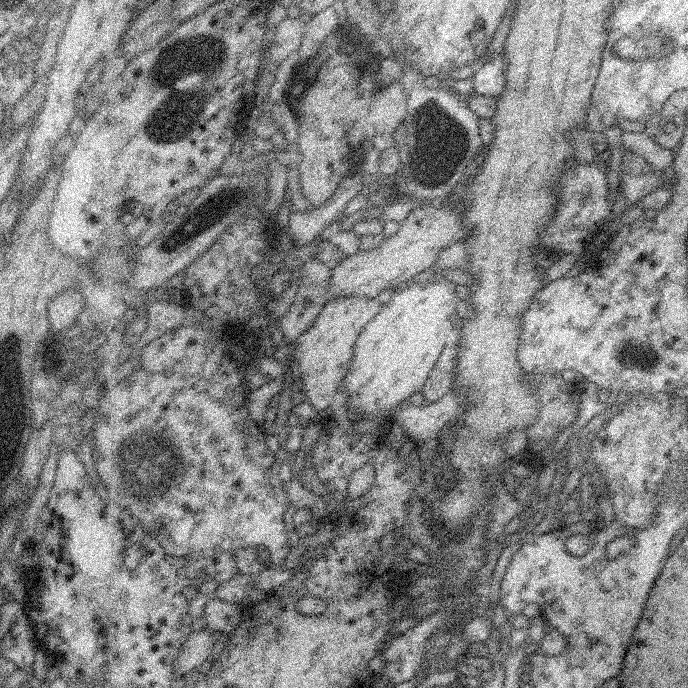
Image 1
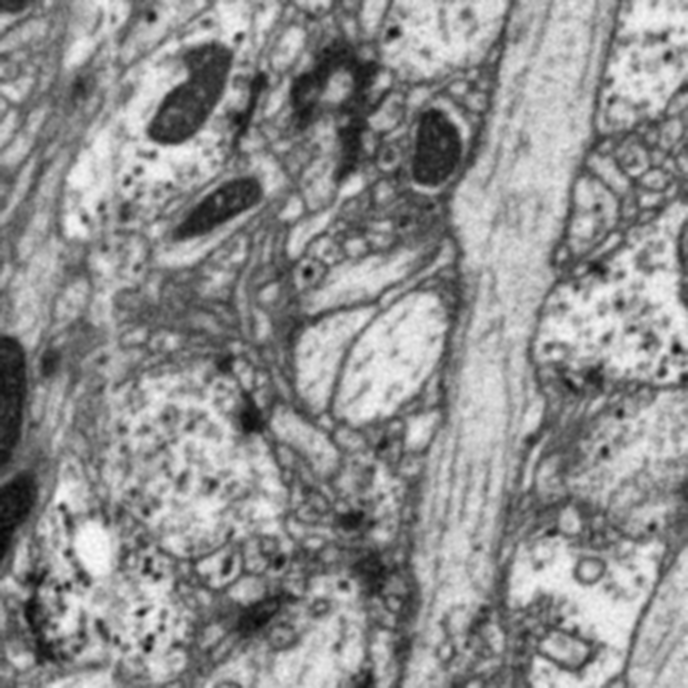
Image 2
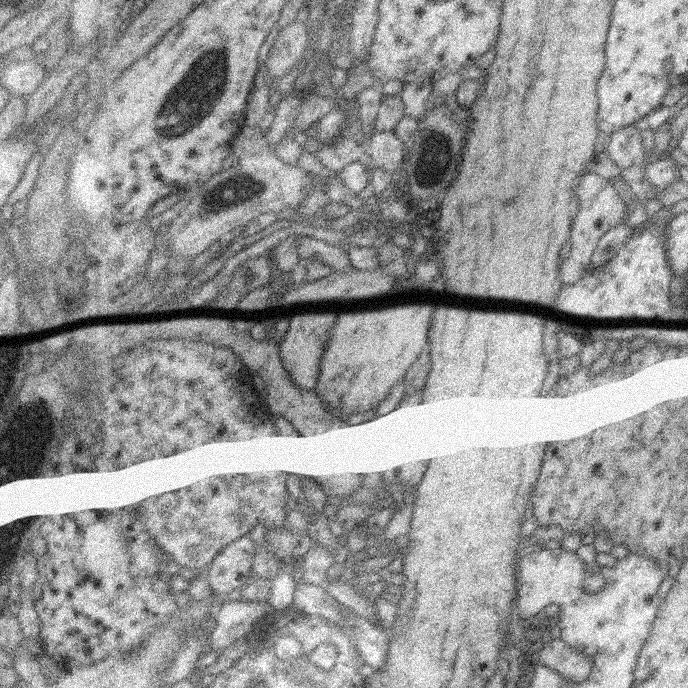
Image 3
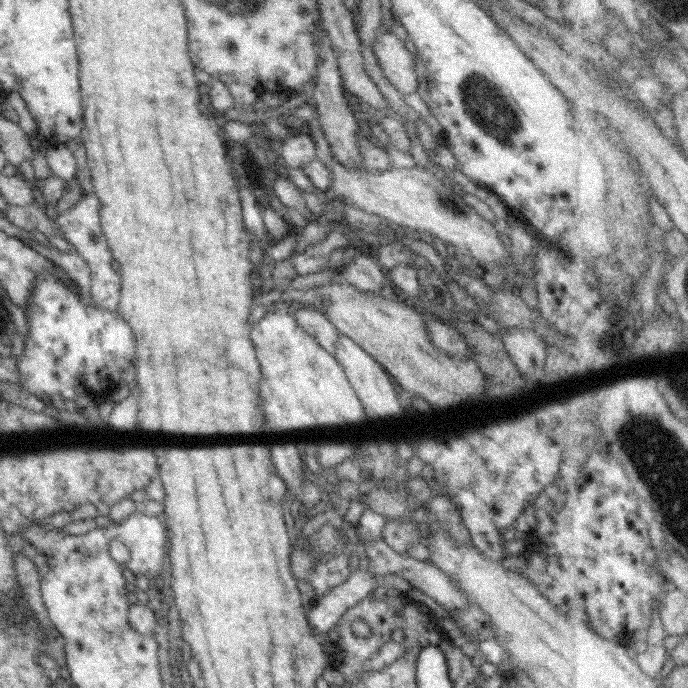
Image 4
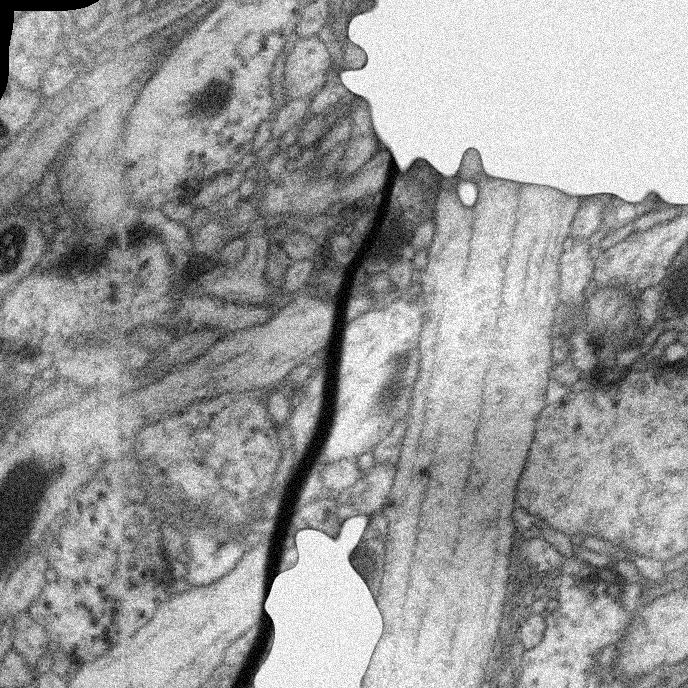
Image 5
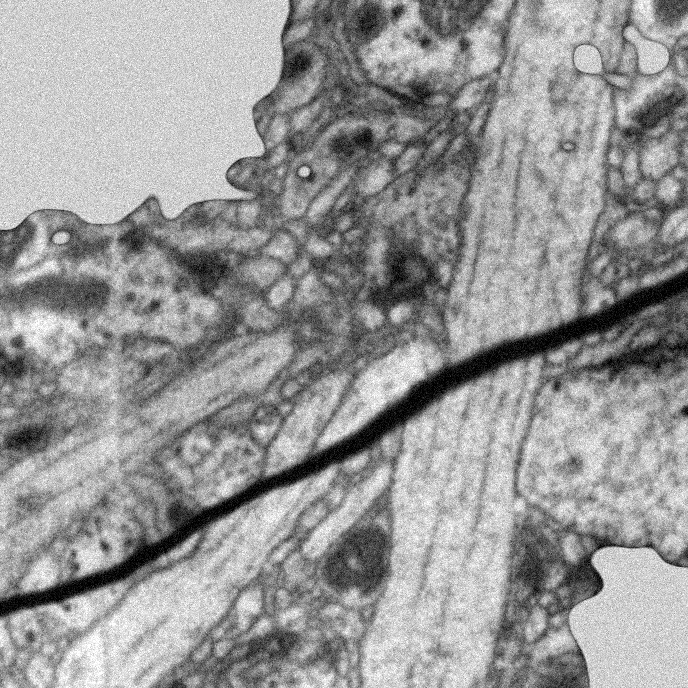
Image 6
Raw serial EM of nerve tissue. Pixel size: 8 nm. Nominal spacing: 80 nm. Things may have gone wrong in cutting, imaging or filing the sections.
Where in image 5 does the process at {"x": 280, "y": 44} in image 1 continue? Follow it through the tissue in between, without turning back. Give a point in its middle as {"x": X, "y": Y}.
{"x": 306, "y": 73}

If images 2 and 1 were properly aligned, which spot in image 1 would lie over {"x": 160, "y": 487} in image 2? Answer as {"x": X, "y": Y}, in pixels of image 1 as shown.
{"x": 160, "y": 487}

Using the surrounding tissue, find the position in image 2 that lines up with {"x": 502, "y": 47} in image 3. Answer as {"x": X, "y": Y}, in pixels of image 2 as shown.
{"x": 505, "y": 54}

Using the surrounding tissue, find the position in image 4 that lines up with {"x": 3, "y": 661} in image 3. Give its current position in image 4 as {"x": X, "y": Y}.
{"x": 685, "y": 639}

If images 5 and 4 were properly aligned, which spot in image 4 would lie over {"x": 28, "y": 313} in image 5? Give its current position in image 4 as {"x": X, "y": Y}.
{"x": 670, "y": 343}

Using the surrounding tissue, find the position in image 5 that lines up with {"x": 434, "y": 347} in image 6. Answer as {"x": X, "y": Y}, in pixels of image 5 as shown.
{"x": 410, "y": 316}

